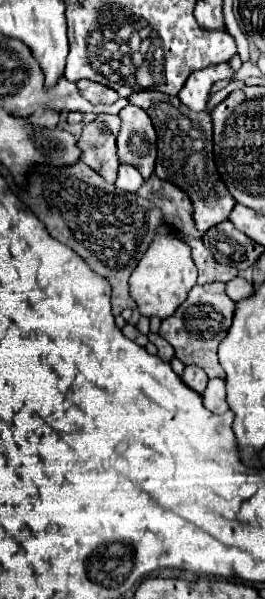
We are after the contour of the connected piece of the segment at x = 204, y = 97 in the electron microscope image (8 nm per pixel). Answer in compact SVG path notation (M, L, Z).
M222 63L222 65L216 65L216 67L208 67L206 71L208 75L204 75L204 69L200 71L194 71L186 85L182 87L182 91L178 93L180 101L184 105L188 105L192 111L204 111L206 109L206 103L208 103L208 95L210 95L210 87L220 81L220 79L230 79L232 77L232 69Z

